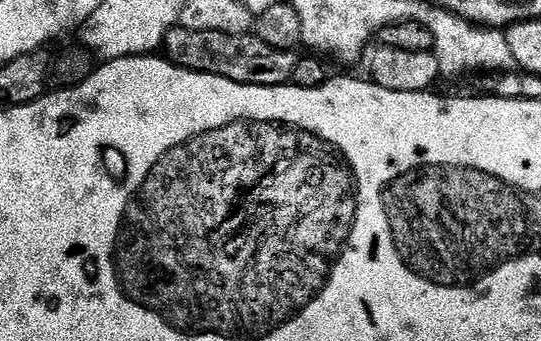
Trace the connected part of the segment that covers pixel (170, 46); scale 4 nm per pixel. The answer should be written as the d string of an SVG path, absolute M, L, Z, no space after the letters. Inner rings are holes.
M181 26L168 30L164 41L164 56L171 64L189 72L212 74L228 78L237 84L276 88L290 84L292 70L296 70L299 53L294 50L276 49L255 34L216 34L193 32Z

